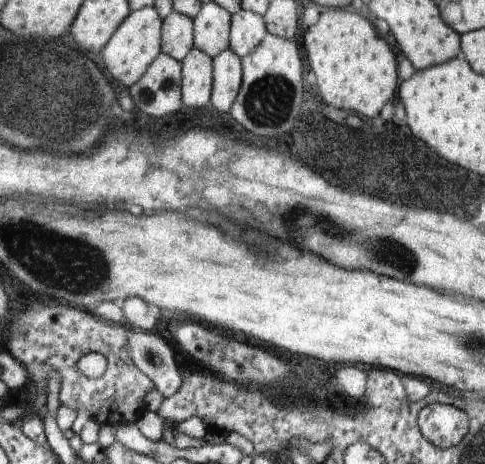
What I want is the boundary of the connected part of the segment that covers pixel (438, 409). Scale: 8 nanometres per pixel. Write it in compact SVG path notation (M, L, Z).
M429 403L419 412L420 432L437 448L459 442L468 431L468 417L461 409L445 403Z

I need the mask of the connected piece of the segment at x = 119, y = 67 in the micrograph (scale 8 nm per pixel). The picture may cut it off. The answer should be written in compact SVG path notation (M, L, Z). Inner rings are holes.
M145 7L140 11L132 11L127 19L121 23L116 34L102 50L103 60L109 72L121 80L121 84L132 87L152 66L153 61L162 52L162 28L164 19L155 7Z

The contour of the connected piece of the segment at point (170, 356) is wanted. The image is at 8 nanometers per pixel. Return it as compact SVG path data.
M132 330L128 335L130 355L135 364L155 381L163 398L177 394L184 378L169 344L148 331Z

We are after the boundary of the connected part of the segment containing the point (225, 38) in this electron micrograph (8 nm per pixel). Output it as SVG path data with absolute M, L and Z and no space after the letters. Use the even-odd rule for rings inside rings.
M215 1L204 3L196 22L196 47L213 59L230 48L232 13Z

